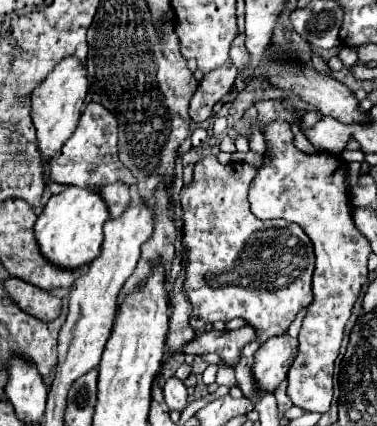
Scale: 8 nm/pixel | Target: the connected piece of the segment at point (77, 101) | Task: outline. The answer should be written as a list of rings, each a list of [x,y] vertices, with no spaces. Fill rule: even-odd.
[[[76,55],[64,57],[50,71],[50,77],[46,77],[46,81],[42,81],[42,85],[38,85],[38,89],[34,89],[34,93],[30,93],[30,105],[32,105],[30,117],[32,117],[32,123],[36,127],[40,153],[44,155],[42,157],[44,165],[48,165],[50,157],[56,155],[60,151],[60,147],[64,145],[64,141],[74,133],[78,119],[80,119],[84,99],[86,99],[86,93],[88,93],[86,67],[78,61]]]

